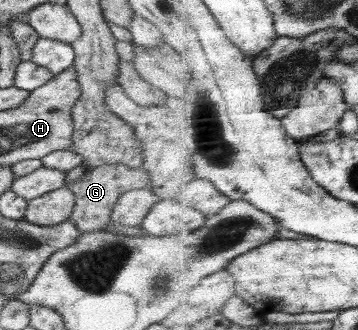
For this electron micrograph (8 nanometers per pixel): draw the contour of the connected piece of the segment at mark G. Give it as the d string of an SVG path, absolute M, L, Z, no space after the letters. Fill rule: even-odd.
M103 164L96 168L86 168L85 173L70 186L75 196L70 220L76 223L76 228L81 233L105 230L111 223L113 206L120 195L147 186L149 186L149 174L144 167L128 168L125 164Z

